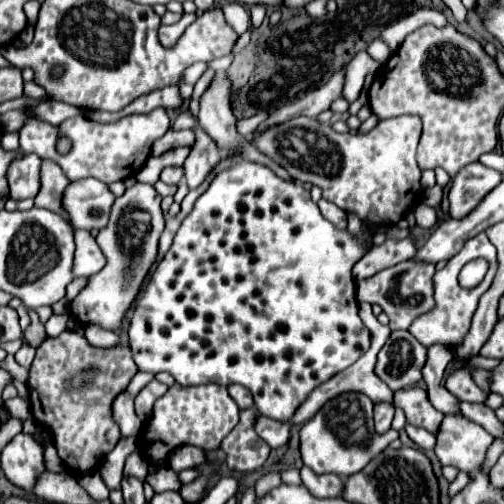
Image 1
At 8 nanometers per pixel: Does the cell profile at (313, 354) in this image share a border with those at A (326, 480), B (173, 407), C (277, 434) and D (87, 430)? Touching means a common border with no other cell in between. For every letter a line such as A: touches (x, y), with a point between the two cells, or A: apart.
A: apart
B: touches (201, 384)
C: touches (272, 419)
D: touches (130, 349)

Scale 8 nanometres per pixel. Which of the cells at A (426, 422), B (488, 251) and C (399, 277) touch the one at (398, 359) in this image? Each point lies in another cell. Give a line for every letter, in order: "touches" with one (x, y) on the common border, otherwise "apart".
A: touches (404, 387)
B: touches (417, 339)
C: touches (399, 329)

